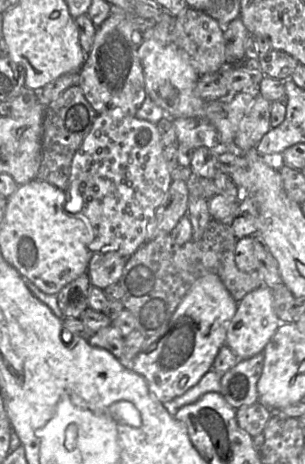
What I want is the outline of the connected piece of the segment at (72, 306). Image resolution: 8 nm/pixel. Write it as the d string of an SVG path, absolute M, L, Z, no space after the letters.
M88 273L67 284L57 294L58 305L65 316L79 318L89 305L89 289L91 287Z

